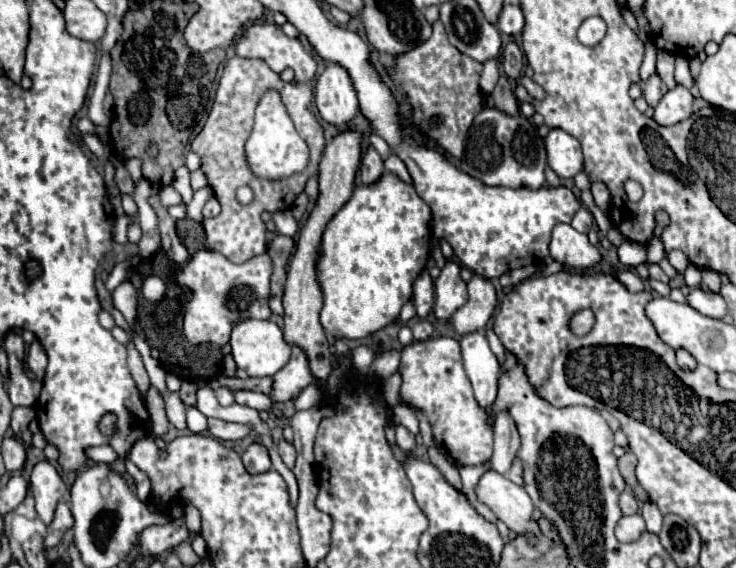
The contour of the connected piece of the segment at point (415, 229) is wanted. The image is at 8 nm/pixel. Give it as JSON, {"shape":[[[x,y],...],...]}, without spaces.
{"shape":[[[383,172],[373,184],[355,186],[351,198],[333,216],[323,232],[317,278],[325,296],[321,324],[333,338],[361,340],[397,322],[401,306],[413,294],[413,282],[423,272],[431,254],[431,208],[417,196],[415,188],[393,172]]]}

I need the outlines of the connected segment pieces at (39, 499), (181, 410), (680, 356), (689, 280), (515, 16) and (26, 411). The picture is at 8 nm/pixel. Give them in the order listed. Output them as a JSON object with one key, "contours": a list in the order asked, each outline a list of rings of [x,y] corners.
{"contours":[[[[47,460],[37,462],[33,472],[31,472],[31,494],[35,498],[35,508],[39,518],[49,524],[53,520],[53,512],[57,502],[63,498],[63,494],[67,492],[65,482],[61,480],[57,468],[53,464],[49,464]]],[[[169,394],[169,398],[165,400],[167,406],[167,418],[169,422],[177,428],[177,430],[185,430],[186,424],[186,407],[183,406],[179,394]]],[[[677,350],[677,364],[679,364],[683,370],[695,370],[695,366],[697,366],[695,358],[693,358],[689,352],[685,352],[685,350]]],[[[691,265],[687,267],[683,276],[685,284],[691,288],[699,286],[702,280],[701,271]]],[[[505,4],[499,16],[499,32],[507,36],[519,36],[523,30],[523,12],[519,6]]],[[[17,406],[13,408],[13,414],[11,414],[11,430],[13,434],[23,440],[23,442],[31,442],[31,430],[29,430],[29,424],[35,420],[35,410],[33,408],[23,408],[23,406]]]]}

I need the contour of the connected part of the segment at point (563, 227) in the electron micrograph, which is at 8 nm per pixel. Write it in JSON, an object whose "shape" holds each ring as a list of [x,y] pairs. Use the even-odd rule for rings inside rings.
{"shape":[[[557,224],[553,228],[549,252],[549,256],[563,264],[563,268],[573,268],[579,272],[589,270],[603,260],[601,252],[587,240],[587,234],[573,230],[569,224]]]}

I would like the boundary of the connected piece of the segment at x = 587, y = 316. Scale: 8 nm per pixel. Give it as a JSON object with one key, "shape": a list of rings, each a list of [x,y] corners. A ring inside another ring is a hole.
{"shape":[[[589,310],[577,312],[577,316],[573,316],[573,320],[571,320],[571,328],[573,328],[573,332],[577,332],[579,336],[583,336],[585,332],[589,332],[591,326],[593,326],[593,314],[591,314]]]}

